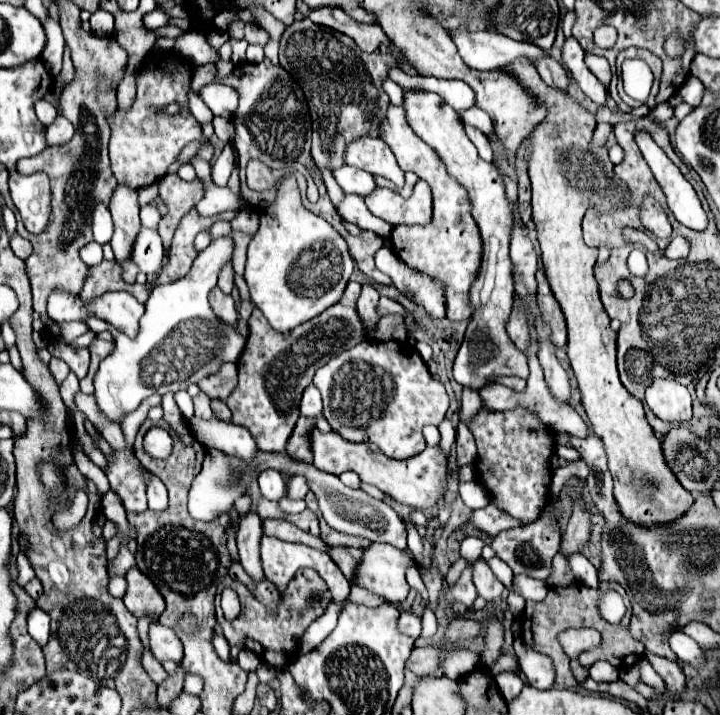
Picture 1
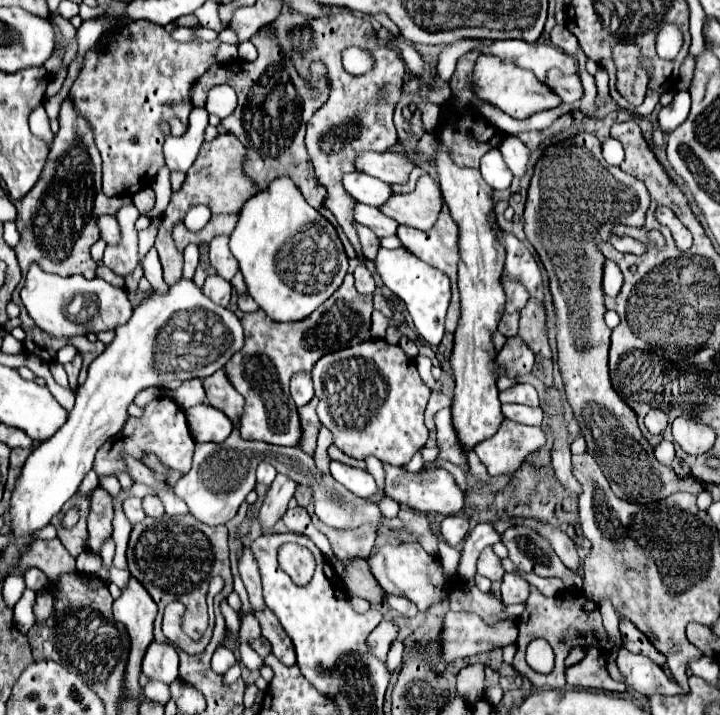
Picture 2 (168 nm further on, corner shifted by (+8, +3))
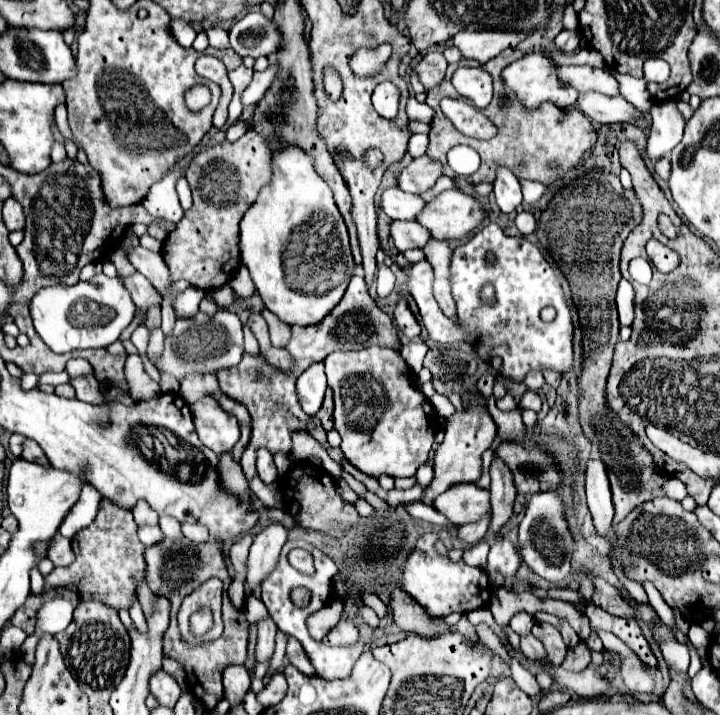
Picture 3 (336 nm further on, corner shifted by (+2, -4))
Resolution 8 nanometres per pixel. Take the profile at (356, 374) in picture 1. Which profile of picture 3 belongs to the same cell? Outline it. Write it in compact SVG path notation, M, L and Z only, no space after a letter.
M367 347L363 351L337 351L333 355L327 355L323 363L335 399L335 411L333 411L335 429L343 439L341 451L349 459L349 463L353 463L359 471L371 477L415 475L417 467L425 463L429 457L435 431L439 429L439 419L435 415L433 405L429 407L427 397L417 387L415 375L401 357L401 353L383 347Z

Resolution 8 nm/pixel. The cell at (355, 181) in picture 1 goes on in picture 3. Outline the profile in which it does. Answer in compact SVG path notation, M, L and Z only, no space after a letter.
M387 187L379 199L379 209L387 217L401 219L401 221L413 221L423 207L425 201L421 197L405 193L399 187Z

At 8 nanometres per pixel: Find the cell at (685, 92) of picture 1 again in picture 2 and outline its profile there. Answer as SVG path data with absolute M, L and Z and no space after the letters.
M677 90L673 102L671 102L667 108L661 108L661 112L657 114L659 128L661 128L665 134L673 132L679 124L683 124L683 122L687 120L687 116L689 116L689 106L691 106L689 92Z

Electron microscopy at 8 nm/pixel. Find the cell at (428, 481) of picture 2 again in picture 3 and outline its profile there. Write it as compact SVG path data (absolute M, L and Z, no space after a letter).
M457 483L449 491L441 493L433 507L445 515L453 525L465 525L491 515L489 491L475 487L473 483Z

